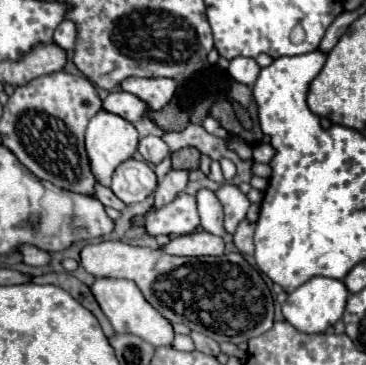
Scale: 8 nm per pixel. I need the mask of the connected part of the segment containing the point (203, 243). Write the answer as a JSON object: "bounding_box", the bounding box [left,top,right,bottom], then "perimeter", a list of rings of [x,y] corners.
{"bounding_box":[163,231,223,257],"perimeter":[[[199,231],[199,233],[173,237],[163,249],[169,255],[189,255],[189,257],[223,255],[223,239],[207,231]]]}

